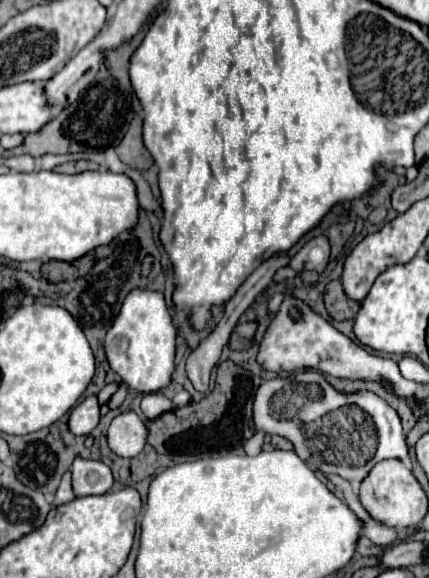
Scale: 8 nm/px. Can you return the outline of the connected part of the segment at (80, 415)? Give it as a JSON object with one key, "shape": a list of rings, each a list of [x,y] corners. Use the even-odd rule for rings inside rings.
{"shape":[[[97,395],[81,401],[69,415],[69,429],[73,435],[89,435],[99,423],[99,401]]]}

